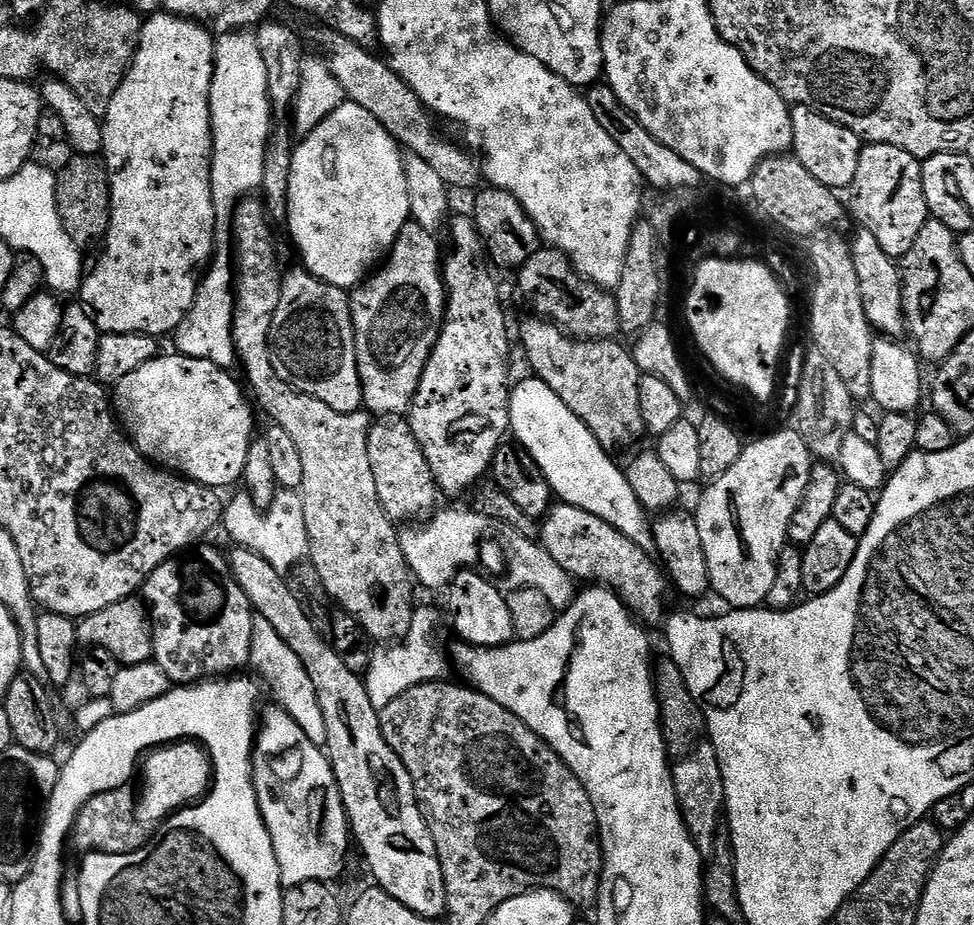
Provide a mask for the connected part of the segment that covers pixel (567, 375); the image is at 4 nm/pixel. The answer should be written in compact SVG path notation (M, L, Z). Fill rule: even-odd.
M535 314L529 315L529 320L520 328L520 344L524 347L524 356L532 367L531 375L535 379L546 382L578 418L598 438L598 442L610 454L624 452L627 448L635 449L643 436L646 436L644 419L642 418L642 406L638 403L638 386L640 385L641 370L635 364L635 358L631 351L622 345L616 344L615 339L598 340L595 342L577 342L569 336L563 328L560 328L550 320L543 319Z

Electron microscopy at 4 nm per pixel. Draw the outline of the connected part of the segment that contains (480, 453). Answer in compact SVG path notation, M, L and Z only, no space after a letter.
M453 215L450 232L451 228L452 253L449 256L447 253L442 264L448 290L447 323L440 332L436 349L420 379L416 398L410 409L410 420L416 430L418 446L422 446L426 462L430 462L437 489L441 493L449 492L456 496L467 488L475 489L489 475L492 464L496 461L496 452L509 435L510 383L508 384L508 320L504 317L504 304L500 301L500 292L492 277L494 268L486 255L484 239L476 229L476 221L471 215Z

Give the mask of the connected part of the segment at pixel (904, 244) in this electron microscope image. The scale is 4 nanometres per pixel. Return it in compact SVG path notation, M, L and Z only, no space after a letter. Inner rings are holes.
M865 143L860 149L858 160L858 174L854 178L850 189L850 216L857 220L860 228L870 230L874 238L878 238L878 246L886 250L886 254L893 258L902 258L914 246L914 238L918 238L918 230L930 218L926 206L926 194L922 190L922 164L914 154L906 154L906 150L898 150L898 146Z

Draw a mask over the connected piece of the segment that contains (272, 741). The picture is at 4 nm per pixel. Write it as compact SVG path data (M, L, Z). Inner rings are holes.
M271 707L265 712L263 709L262 719L258 724L252 753L252 784L256 787L260 813L270 834L274 854L278 858L280 883L285 889L289 889L302 882L333 882L344 872L348 840L350 844L350 825L332 764L328 761L325 749L306 738L306 730L302 730L302 726L298 726L298 722L290 718L285 708Z

